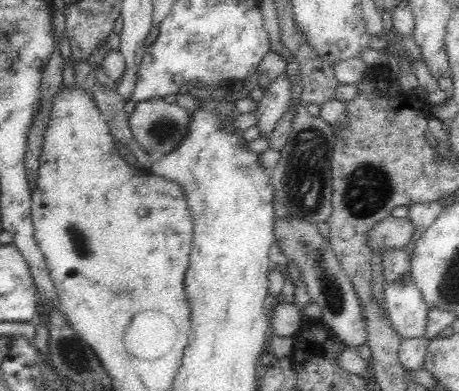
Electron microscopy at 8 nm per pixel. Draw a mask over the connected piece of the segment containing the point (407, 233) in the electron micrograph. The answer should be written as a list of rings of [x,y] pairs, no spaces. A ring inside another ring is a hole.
[[[389,216],[369,231],[367,244],[371,246],[372,251],[380,248],[405,250],[413,239],[413,233],[415,233],[415,226],[409,217],[397,219],[397,217]]]

